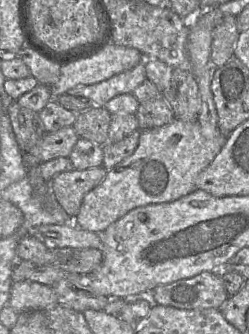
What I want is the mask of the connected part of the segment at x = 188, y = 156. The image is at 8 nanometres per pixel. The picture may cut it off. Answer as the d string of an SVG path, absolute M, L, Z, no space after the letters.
M174 119L159 128L141 130L139 144L132 155L121 161L107 173L102 182L88 192L81 204L78 215L73 218L76 227L102 233L111 224L122 218L132 209L150 204L177 200L196 189L195 182L201 171L211 164L226 142L227 136L217 132L213 138L206 138L198 122Z

